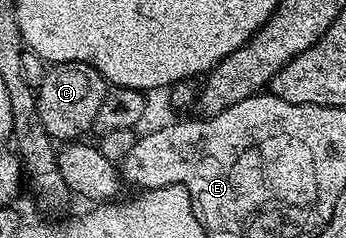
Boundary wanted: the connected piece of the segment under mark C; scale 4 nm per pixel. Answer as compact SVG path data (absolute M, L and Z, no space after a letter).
M64 62L47 67L44 82L36 89L40 122L46 124L55 141L74 142L85 137L82 135L95 127L107 87L106 80L91 64Z

